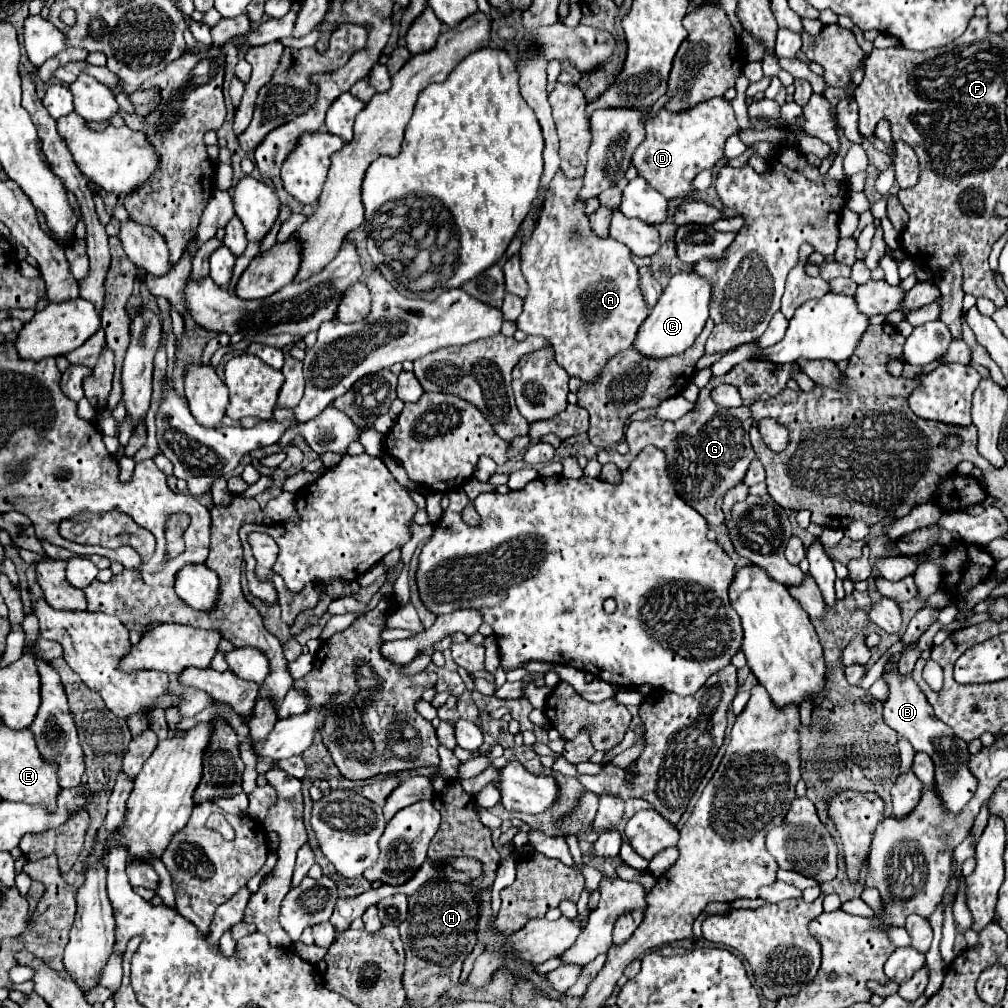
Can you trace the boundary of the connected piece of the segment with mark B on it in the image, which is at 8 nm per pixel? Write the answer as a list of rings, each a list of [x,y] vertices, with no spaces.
[[[887,662],[883,674],[885,674],[885,680],[889,682],[889,698],[883,704],[885,722],[899,736],[903,736],[913,746],[915,752],[927,752],[931,756],[931,760],[935,764],[935,786],[933,786],[933,790],[941,798],[943,806],[949,812],[959,814],[977,790],[977,778],[973,778],[973,772],[969,770],[971,754],[967,750],[967,742],[957,738],[945,722],[935,718],[933,708],[929,706],[925,694],[921,694],[919,686],[911,678],[901,678],[897,674],[897,666],[891,666]]]

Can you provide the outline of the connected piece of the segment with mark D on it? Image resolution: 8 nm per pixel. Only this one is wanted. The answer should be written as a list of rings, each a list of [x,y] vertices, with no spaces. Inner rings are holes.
[[[719,96],[685,114],[669,114],[667,110],[661,110],[653,120],[647,120],[645,130],[645,140],[633,154],[633,164],[639,170],[639,176],[647,178],[649,184],[657,192],[667,194],[667,198],[685,198],[693,190],[691,180],[695,174],[715,166],[723,158],[723,144],[739,130],[739,126],[731,102]]]

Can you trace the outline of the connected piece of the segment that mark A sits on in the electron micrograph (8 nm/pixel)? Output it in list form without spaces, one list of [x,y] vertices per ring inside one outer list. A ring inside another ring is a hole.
[[[561,172],[555,174],[549,194],[545,198],[539,224],[531,240],[521,248],[521,270],[527,278],[529,292],[525,306],[517,318],[517,328],[525,334],[547,338],[555,348],[555,360],[563,366],[569,376],[579,376],[583,382],[593,380],[605,360],[613,354],[631,348],[637,328],[647,318],[649,310],[639,290],[639,272],[631,260],[631,252],[613,238],[599,238],[585,214],[585,202],[579,200],[581,180],[567,180]]]

